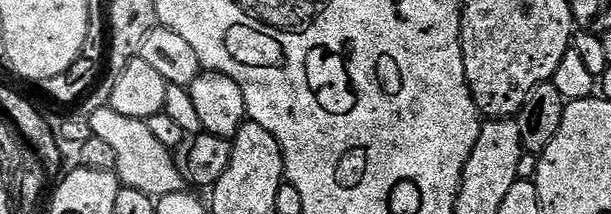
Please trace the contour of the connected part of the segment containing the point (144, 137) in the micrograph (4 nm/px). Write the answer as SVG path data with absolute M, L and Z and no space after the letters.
M109 105L98 109L98 113L87 116L86 122L89 132L114 151L117 162L115 172L120 176L120 182L124 187L132 187L153 197L185 190L186 184L180 176L180 170L176 168L173 152L168 151L166 145L161 145L151 135L145 120L125 117Z

